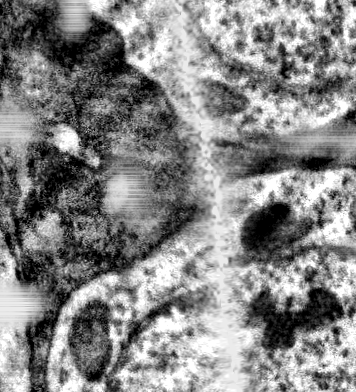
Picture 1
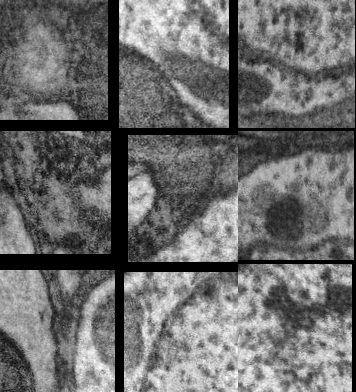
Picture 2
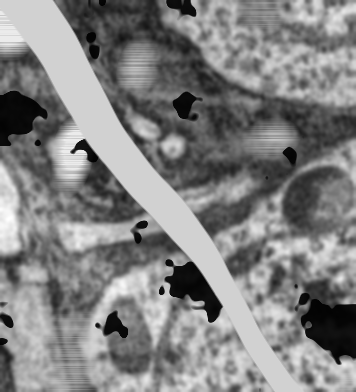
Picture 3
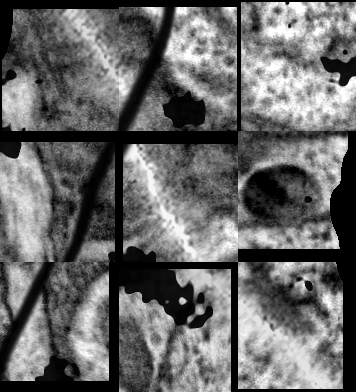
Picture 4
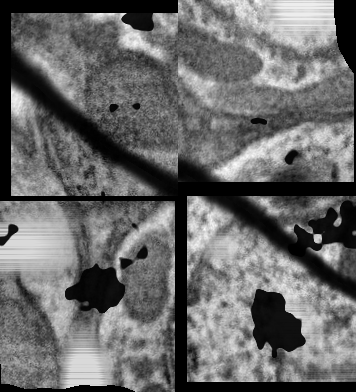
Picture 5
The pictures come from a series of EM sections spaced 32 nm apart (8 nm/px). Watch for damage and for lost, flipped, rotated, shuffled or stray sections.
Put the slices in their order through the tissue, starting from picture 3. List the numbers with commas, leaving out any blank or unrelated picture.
3, 4, 1, 2, 5

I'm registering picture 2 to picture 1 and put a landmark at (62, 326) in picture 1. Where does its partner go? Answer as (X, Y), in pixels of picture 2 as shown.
(87, 321)

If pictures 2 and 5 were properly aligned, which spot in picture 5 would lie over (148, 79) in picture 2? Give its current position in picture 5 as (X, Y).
(158, 80)

